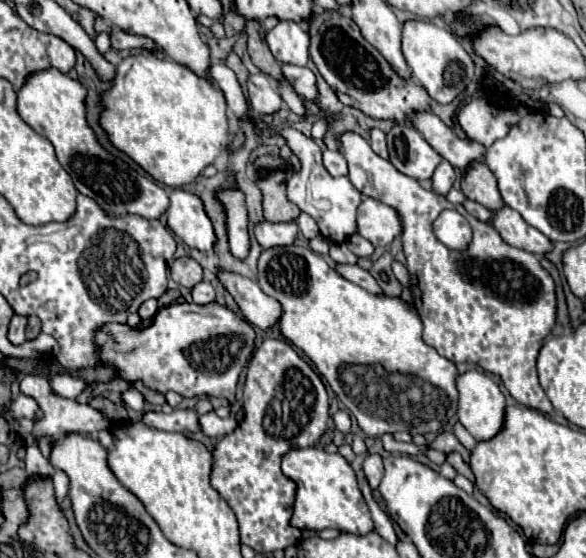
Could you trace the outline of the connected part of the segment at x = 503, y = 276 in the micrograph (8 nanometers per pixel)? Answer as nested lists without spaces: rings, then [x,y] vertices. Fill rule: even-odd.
[[[353,131],[341,133],[339,153],[347,159],[349,179],[357,191],[379,199],[401,215],[401,239],[411,273],[413,305],[425,325],[423,341],[453,363],[473,363],[483,371],[499,375],[511,397],[521,405],[553,413],[535,369],[539,347],[557,323],[555,285],[551,275],[539,265],[539,259],[533,253],[505,245],[493,225],[477,221],[463,205],[449,205],[443,195],[425,191],[413,177],[399,173],[361,135]],[[445,209],[459,211],[471,223],[473,243],[467,251],[449,251],[435,239],[431,223]]]

